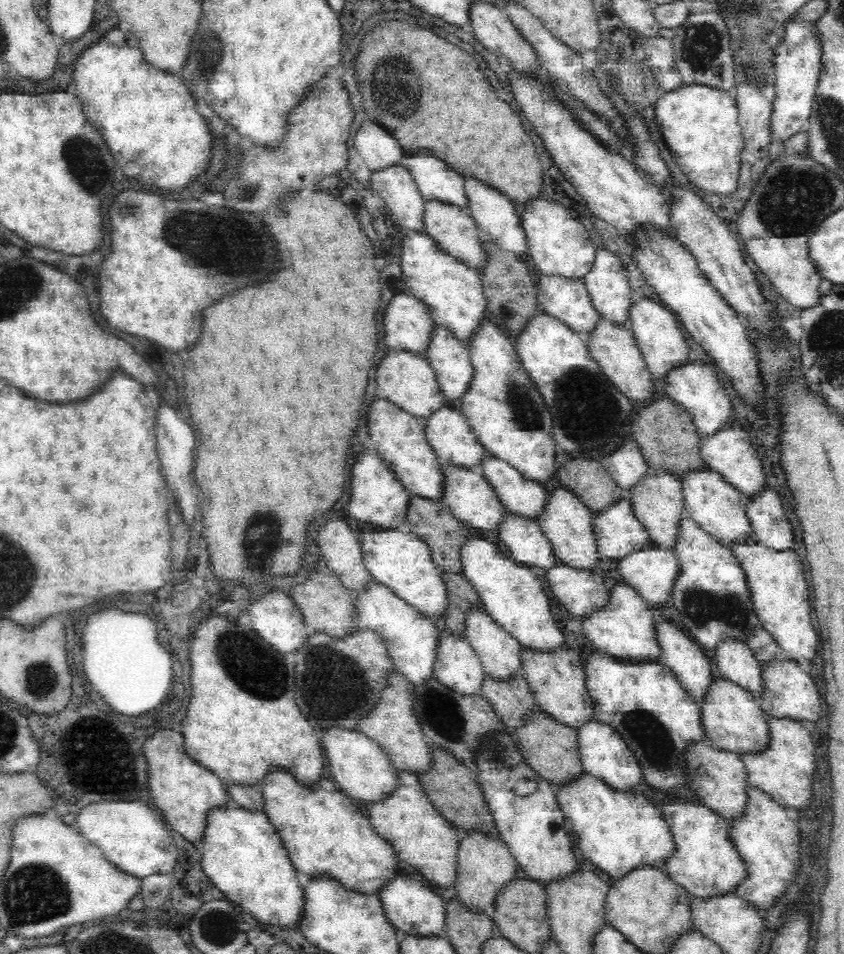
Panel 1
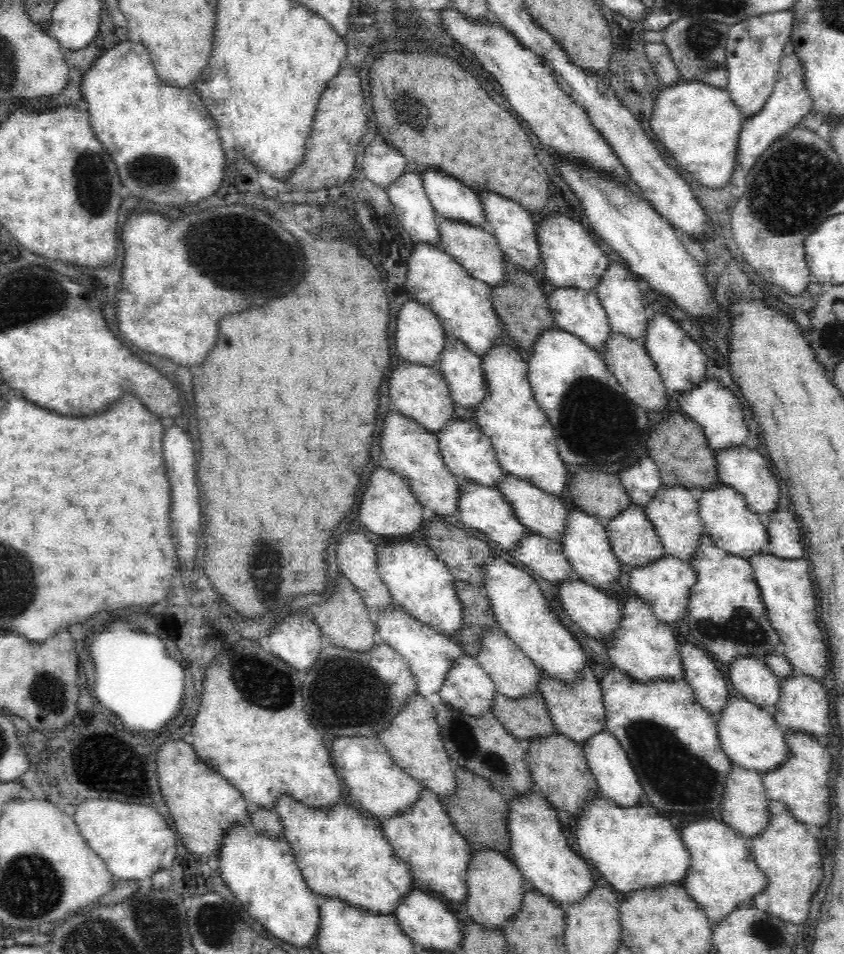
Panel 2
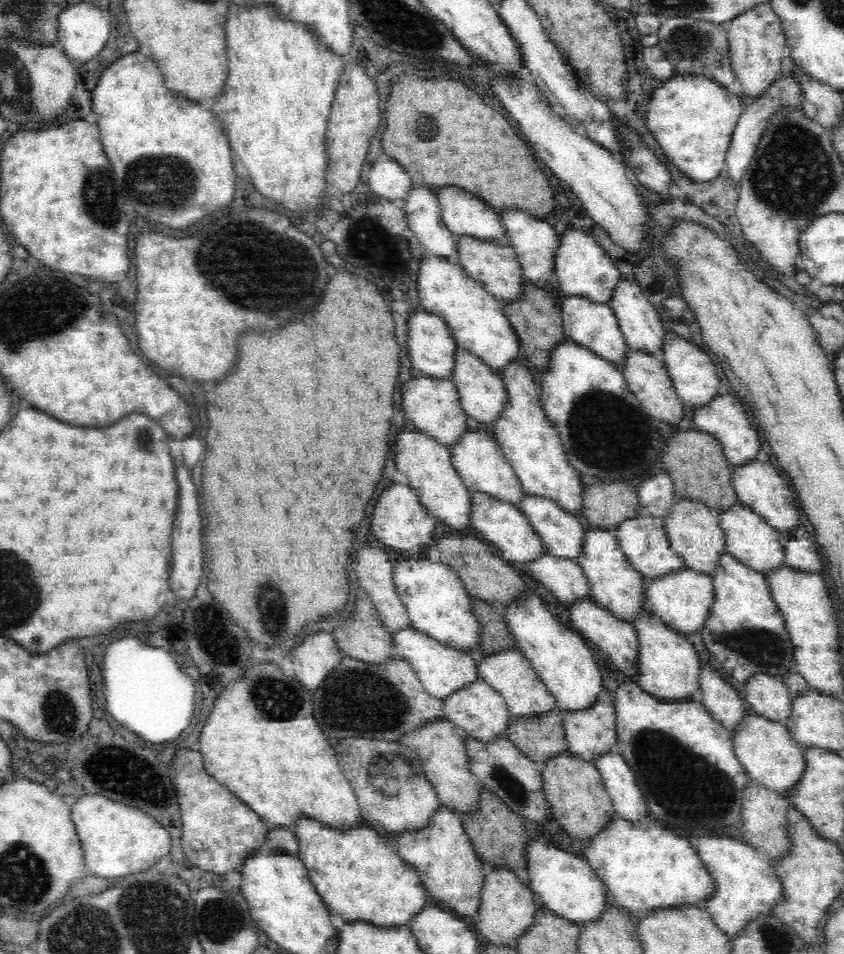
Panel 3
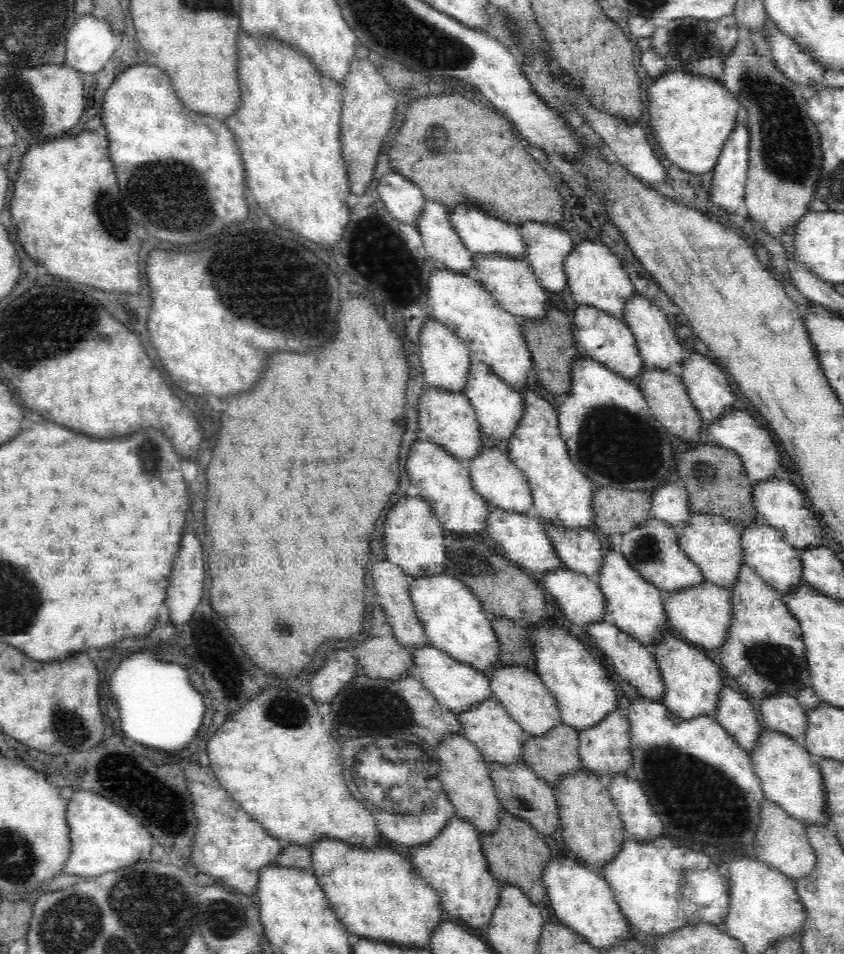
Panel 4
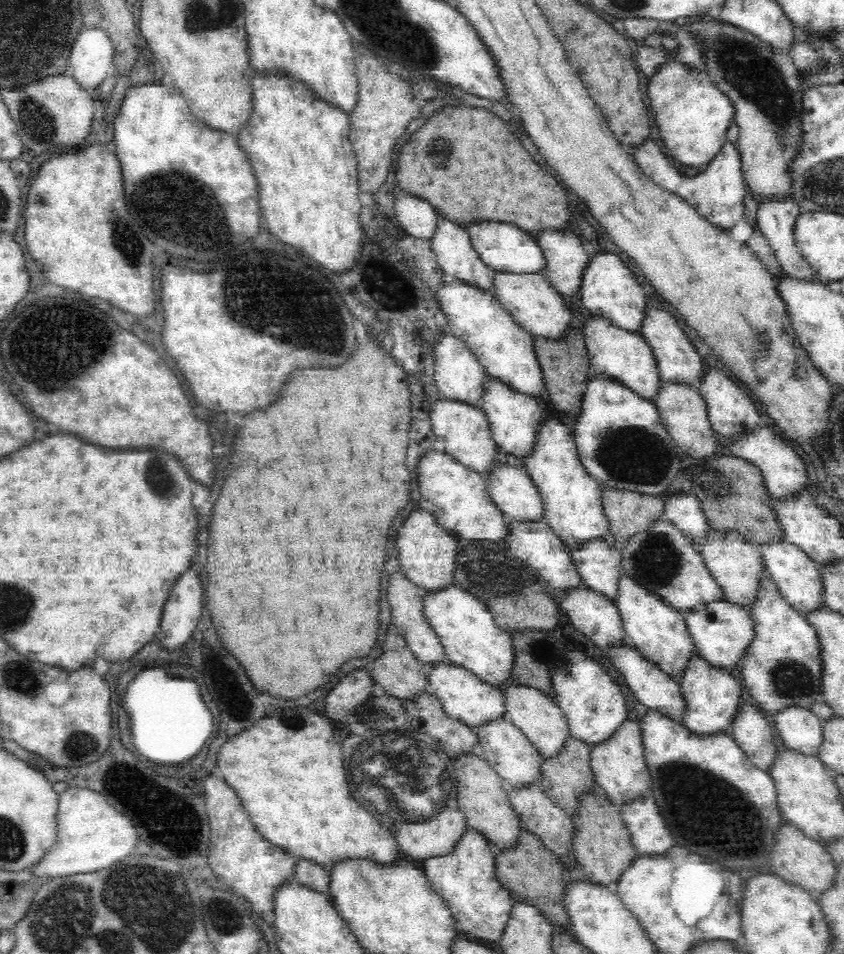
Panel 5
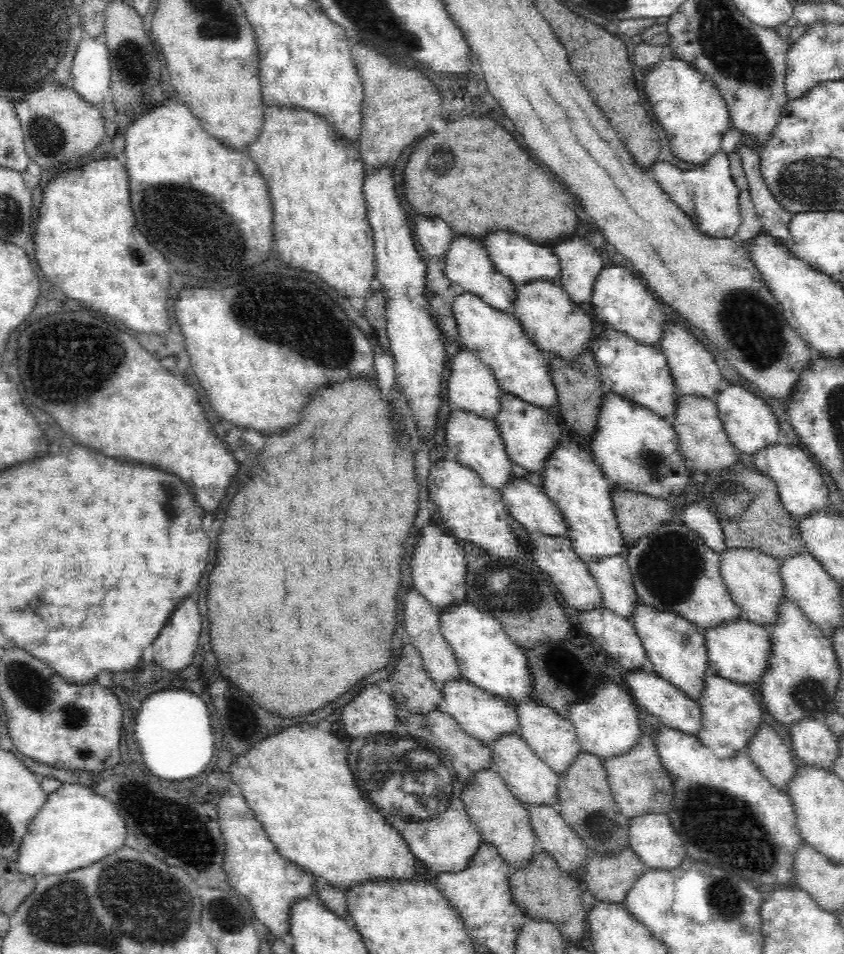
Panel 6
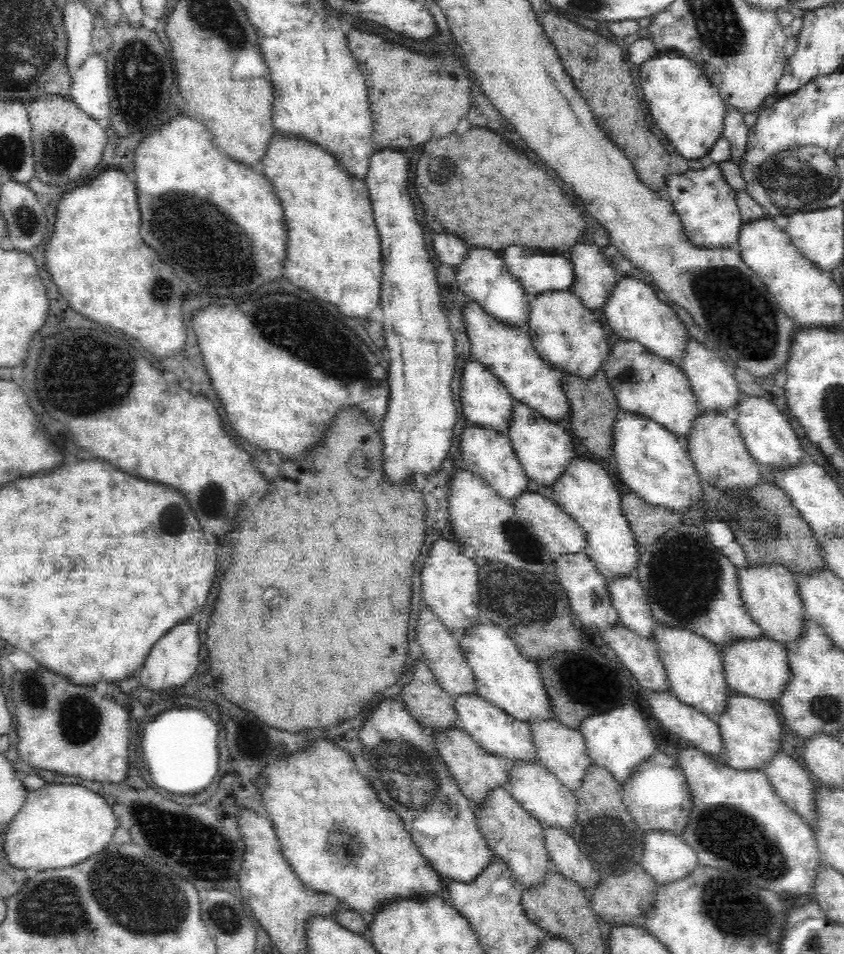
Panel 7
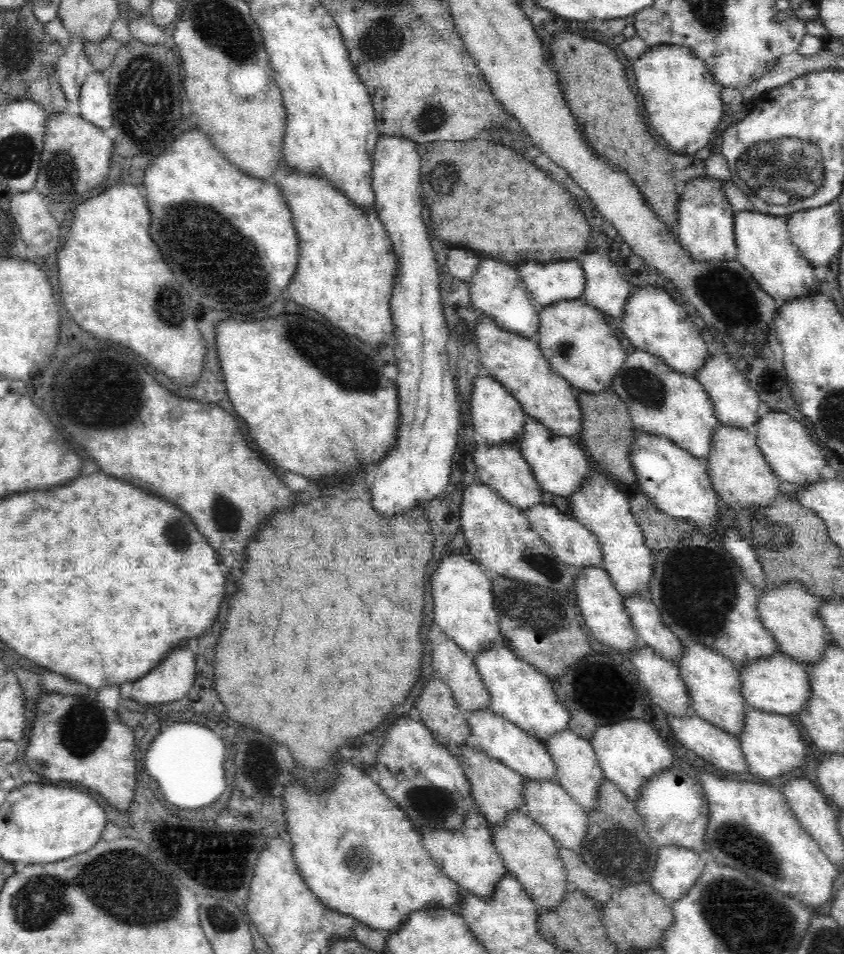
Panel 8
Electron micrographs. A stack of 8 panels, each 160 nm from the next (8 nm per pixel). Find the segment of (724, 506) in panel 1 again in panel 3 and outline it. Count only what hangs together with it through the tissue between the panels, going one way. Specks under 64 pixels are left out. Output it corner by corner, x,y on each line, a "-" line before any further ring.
736,501
730,508
715,512
719,527
724,537
724,552
731,554
736,560
763,575
768,570
783,564
783,548
781,534
770,526
761,516
755,514
750,506

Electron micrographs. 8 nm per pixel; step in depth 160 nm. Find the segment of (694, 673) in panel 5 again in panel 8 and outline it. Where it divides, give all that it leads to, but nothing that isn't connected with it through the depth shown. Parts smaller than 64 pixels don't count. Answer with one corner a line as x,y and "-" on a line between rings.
746,706
741,729
736,737
747,764
746,772
768,782
776,782
804,764
806,745
798,727
786,715

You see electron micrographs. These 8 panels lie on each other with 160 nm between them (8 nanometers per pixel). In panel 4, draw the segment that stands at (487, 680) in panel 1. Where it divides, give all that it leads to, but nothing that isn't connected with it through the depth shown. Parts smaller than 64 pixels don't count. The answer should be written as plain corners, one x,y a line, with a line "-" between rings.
560,723
540,736
525,732
521,759
553,786
559,776
580,767
577,746
577,730

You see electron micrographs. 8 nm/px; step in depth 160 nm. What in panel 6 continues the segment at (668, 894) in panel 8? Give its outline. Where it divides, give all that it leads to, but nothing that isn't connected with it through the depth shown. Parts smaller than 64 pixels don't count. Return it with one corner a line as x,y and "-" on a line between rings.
642,813
627,818
629,846
646,868
677,867
686,850
670,820
660,813

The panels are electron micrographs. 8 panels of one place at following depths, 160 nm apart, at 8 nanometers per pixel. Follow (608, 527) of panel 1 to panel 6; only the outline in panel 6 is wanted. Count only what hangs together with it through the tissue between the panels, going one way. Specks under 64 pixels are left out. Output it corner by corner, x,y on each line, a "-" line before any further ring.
677,518
641,536
636,546
624,551
626,562
633,578
633,587
638,600
662,611
673,612
696,624
700,630
741,616
741,608
733,601
719,573
719,553
708,548
696,538
696,533
686,528

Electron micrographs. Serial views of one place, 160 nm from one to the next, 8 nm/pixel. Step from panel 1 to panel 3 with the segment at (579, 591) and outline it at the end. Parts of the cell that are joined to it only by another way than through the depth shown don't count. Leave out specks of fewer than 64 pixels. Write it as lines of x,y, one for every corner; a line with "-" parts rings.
591,595
579,597
578,600
571,602
568,607
568,620
584,636
593,648
598,648
610,656
610,660
624,673
633,680
633,666
637,657
637,638
632,622
617,617
614,613
606,610
599,605

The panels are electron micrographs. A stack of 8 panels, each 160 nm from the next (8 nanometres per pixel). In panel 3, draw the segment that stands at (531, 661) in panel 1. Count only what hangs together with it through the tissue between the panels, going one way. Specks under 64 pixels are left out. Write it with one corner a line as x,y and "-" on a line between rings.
604,687
600,689
597,697
589,707
579,710
554,709
562,717
561,723
565,743
571,753
580,757
582,760
592,761
601,752
616,751
613,695

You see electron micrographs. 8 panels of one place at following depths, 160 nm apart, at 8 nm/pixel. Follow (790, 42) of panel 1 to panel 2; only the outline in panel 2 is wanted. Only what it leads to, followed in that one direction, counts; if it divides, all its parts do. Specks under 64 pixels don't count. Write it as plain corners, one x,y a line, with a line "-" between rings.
794,52
791,56
782,55
778,69
777,81
774,91
768,98
766,105
756,116
743,120
740,140
738,140
738,162
742,163
742,169
748,173
755,162
782,136
799,127
800,120
810,114
813,101
805,85
805,68
801,57

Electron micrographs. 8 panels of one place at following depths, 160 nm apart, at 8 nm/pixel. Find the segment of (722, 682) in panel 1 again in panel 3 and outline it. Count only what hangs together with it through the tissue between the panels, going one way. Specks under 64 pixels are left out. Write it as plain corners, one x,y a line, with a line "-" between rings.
748,711
735,726
731,739
734,754
744,768
748,780
762,784
780,796
784,796
799,780
804,768
803,749
795,742
783,723

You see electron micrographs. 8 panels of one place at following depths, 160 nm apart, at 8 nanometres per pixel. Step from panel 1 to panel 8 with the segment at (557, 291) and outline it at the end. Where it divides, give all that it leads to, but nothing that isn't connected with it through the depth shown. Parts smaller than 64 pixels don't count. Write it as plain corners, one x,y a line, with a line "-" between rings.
635,349
633,352
625,354
622,366
612,377
611,387
627,406
636,430
666,436
694,457
706,458
708,450
710,450
710,436
718,420
713,414
713,406
706,391
694,376
670,368
659,356
650,354
644,349

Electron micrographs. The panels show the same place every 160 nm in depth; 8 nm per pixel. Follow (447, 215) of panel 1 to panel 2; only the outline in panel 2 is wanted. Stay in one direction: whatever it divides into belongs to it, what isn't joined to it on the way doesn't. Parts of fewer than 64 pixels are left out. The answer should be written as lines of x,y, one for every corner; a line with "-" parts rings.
437,216
435,221
438,225
438,239
440,240
438,245
446,251
446,254
455,258
458,264
470,273
470,276
488,283
492,288
502,280
504,272
502,256
504,254
498,248
492,232
470,222
443,216

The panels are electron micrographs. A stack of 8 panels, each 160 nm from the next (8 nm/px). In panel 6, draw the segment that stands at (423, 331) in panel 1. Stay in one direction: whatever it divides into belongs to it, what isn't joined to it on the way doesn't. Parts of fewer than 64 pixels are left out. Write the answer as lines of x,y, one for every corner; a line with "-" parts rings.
458,348
450,360
450,376
446,382
448,402
454,408
473,412
475,415
494,419
499,411
498,397
502,394
490,370
474,353

